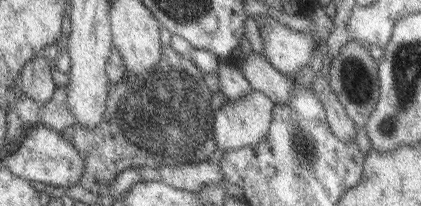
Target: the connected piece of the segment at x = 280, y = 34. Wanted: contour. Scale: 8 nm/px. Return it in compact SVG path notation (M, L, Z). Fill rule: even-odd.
M266 16L259 29L265 43L265 58L282 75L293 76L301 67L311 64L317 44L308 31L298 32Z

